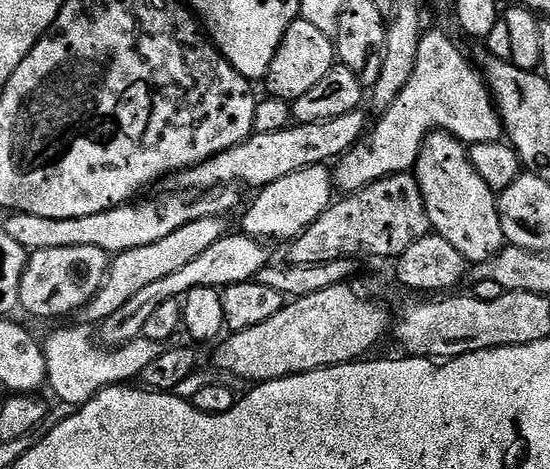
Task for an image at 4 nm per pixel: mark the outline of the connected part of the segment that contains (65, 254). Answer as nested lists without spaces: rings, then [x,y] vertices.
[[[43,248],[42,250],[34,250],[28,255],[25,263],[25,271],[23,272],[23,280],[19,284],[19,306],[23,311],[26,310],[33,318],[65,318],[68,314],[76,315],[83,307],[96,296],[99,288],[105,283],[105,277],[109,275],[109,264],[111,255],[103,252],[103,248]]]

